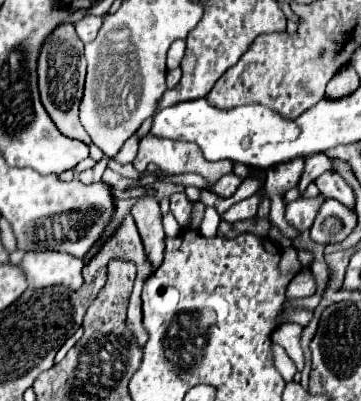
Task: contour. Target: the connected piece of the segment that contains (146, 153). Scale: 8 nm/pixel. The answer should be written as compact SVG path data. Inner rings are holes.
M147 134L139 144L139 152L133 160L133 166L137 170L145 170L149 164L155 164L163 174L201 174L207 184L213 186L221 176L233 172L235 162L207 162L197 144L175 142L169 138L155 138Z

